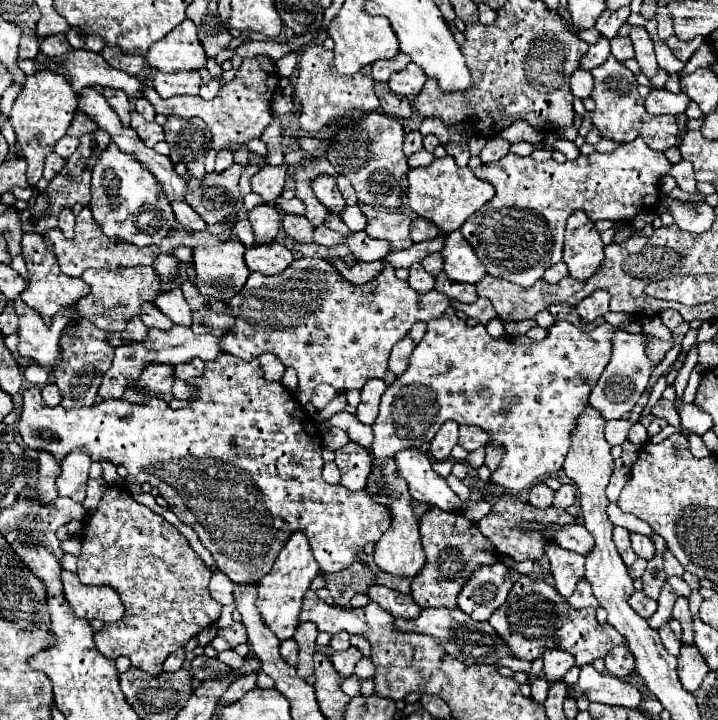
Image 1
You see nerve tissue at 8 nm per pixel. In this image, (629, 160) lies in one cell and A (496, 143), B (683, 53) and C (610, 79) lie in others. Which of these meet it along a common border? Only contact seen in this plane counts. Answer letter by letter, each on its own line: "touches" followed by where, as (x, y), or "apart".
A: touches (497, 160)
B: apart
C: touches (644, 141)

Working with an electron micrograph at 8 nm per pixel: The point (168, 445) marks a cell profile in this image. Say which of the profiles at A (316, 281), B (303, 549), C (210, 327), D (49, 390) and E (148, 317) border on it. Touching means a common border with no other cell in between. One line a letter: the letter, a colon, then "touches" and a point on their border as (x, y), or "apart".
A: touches (237, 356)
B: touches (285, 542)
C: apart
D: touches (44, 401)
E: apart

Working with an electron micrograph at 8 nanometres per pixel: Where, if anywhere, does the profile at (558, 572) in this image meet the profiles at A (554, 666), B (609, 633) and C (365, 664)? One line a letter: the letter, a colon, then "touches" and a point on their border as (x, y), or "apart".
A: apart
B: touches (559, 592)
C: apart

